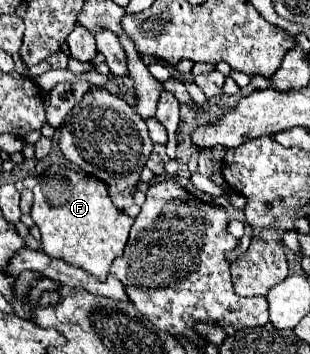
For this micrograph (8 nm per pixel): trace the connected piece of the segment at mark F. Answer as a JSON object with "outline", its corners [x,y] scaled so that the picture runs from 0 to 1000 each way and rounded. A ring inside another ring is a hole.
{"outline":[[[177,460],[126,494],[106,551],[100,613],[132,653],[139,709],[339,794],[365,732],[397,715],[429,636],[416,607],[365,585],[345,528],[268,483]]]}

